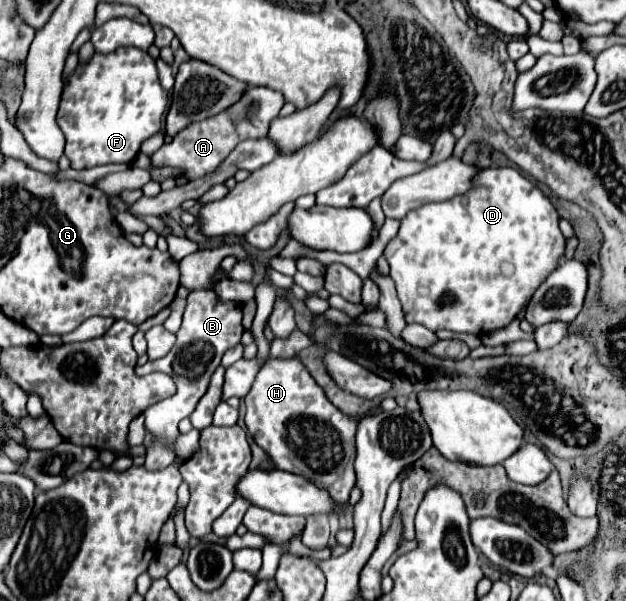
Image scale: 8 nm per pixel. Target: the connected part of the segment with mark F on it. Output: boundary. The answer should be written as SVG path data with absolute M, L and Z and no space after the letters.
M123 47L109 55L93 55L87 65L79 65L63 87L57 123L65 136L65 156L76 170L91 169L107 163L133 163L145 139L161 129L161 117L167 107L167 93L159 85L155 61L147 51Z

